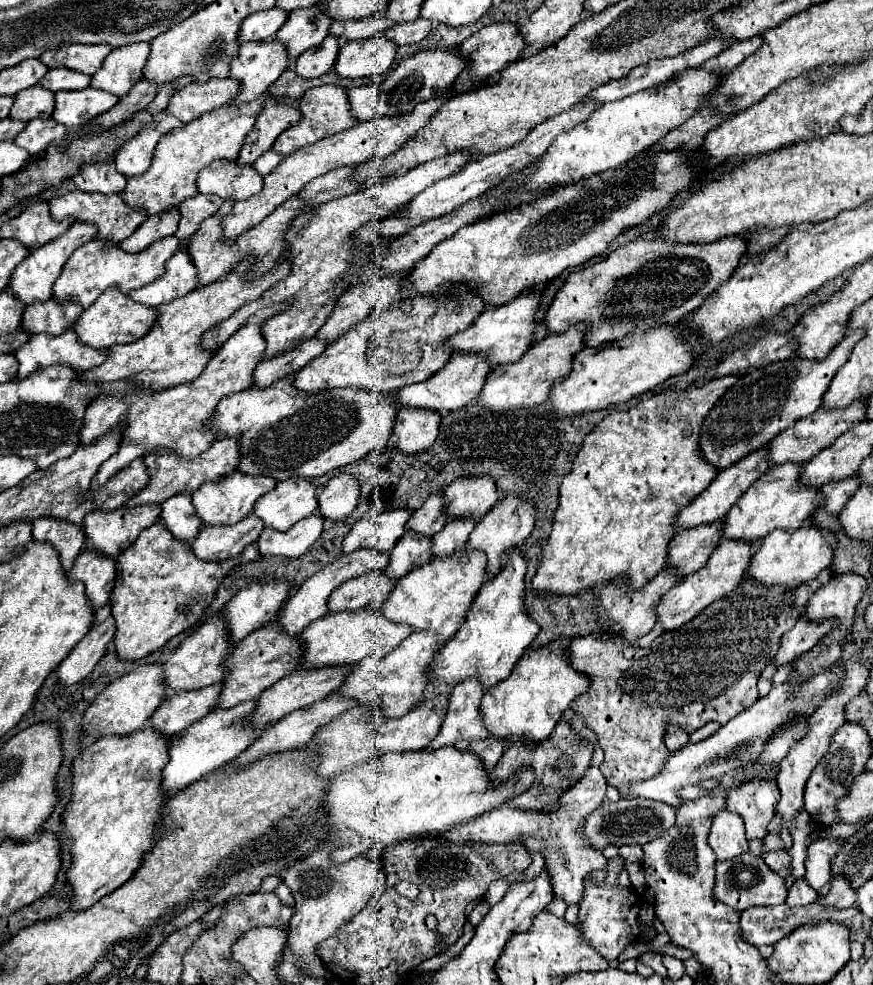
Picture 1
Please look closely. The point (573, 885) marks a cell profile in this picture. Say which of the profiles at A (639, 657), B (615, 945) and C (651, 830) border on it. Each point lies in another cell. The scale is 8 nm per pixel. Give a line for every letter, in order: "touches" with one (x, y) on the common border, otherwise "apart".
A: touches (603, 776)
B: touches (583, 889)
C: touches (585, 835)

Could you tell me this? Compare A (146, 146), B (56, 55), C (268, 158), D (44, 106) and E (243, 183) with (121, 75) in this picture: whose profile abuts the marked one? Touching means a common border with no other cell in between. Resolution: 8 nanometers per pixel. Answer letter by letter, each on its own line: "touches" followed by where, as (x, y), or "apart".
A: apart
B: touches (102, 62)
C: apart
D: apart
E: apart

